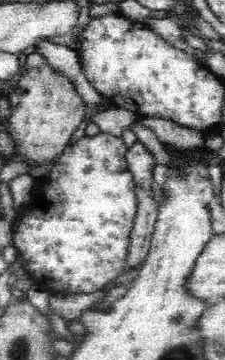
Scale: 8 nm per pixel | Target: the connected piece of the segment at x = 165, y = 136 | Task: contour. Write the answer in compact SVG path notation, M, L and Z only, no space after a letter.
M137 117L136 121L142 126L151 129L160 142L168 142L168 145L176 146L182 150L196 148L204 145L204 134L176 124L172 120L166 120L156 117Z

